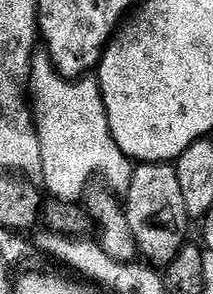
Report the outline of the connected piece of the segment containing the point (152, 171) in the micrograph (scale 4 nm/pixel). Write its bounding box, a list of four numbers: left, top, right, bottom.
[122,163,190,266]

